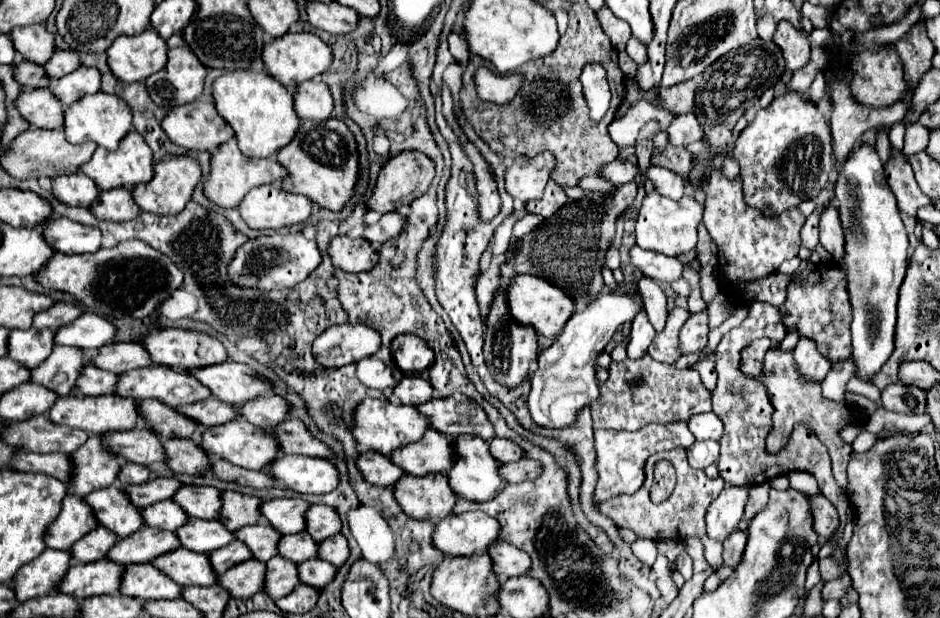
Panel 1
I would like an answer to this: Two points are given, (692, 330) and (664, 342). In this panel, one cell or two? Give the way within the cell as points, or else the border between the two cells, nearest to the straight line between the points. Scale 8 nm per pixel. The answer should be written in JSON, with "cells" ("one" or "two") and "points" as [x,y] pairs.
{"cells":"two","points":[[683,355],[681,349],[680,332],[682,326],[684,326],[686,320],[691,315]]}

